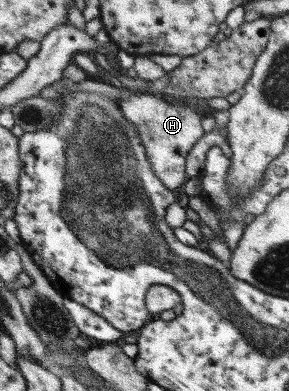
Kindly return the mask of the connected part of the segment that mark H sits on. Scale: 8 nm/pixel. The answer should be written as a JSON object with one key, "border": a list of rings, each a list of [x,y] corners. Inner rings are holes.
{"border":[[[131,94],[129,98],[114,98],[123,116],[135,125],[136,131],[144,146],[149,164],[157,178],[169,189],[177,190],[189,179],[185,173],[185,158],[197,140],[201,140],[205,132],[201,127],[202,113],[189,105],[146,94]]]}

